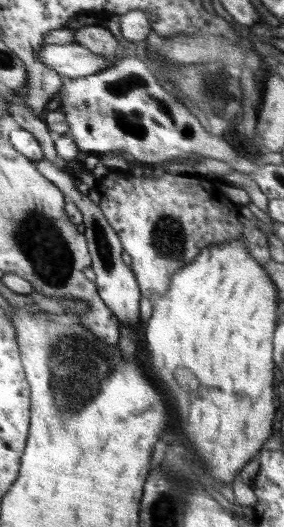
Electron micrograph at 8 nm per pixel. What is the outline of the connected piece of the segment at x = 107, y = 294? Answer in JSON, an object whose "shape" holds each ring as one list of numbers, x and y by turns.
{"shape":[[42,160,36,163,36,169,46,179,57,185,64,193,68,202,75,204,78,210,82,213,84,234,86,240,89,240,89,255,93,256,93,267,91,268,95,283,100,290,102,302,118,317,118,321,128,328,140,328,138,321,138,302,142,296,141,289,135,273,132,268,128,268,122,262,122,246,120,246,120,237,117,235,116,229,109,224,108,217,104,215,100,205,96,205,93,201,82,195,74,185,74,178,53,164,52,160]]}

